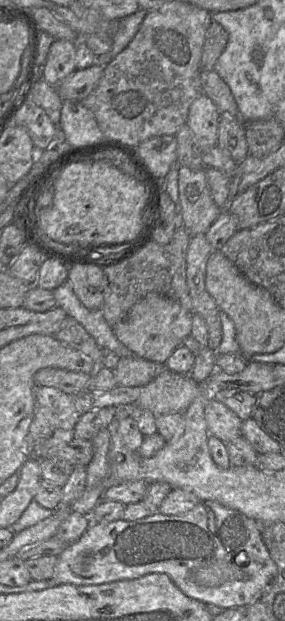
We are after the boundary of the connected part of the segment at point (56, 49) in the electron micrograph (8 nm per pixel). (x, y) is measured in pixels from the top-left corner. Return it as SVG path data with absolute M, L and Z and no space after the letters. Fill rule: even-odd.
M56 39L49 48L43 71L43 80L55 87L75 70L77 43Z

